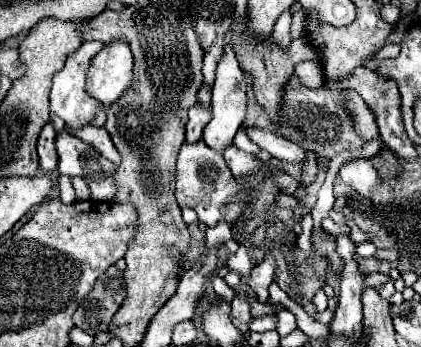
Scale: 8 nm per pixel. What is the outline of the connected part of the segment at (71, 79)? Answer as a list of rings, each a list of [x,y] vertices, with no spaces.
[[[84,41],[74,53],[66,57],[64,67],[54,75],[54,85],[50,93],[50,111],[56,113],[66,121],[68,127],[80,129],[84,125],[90,125],[90,121],[96,117],[96,113],[102,109],[102,103],[98,103],[94,97],[86,91],[86,71],[90,65],[90,59],[104,47],[102,41]]]

